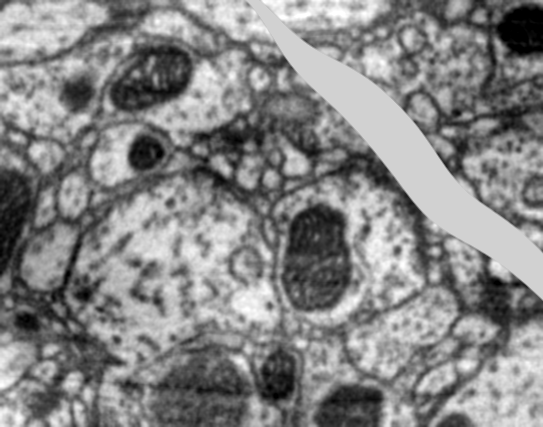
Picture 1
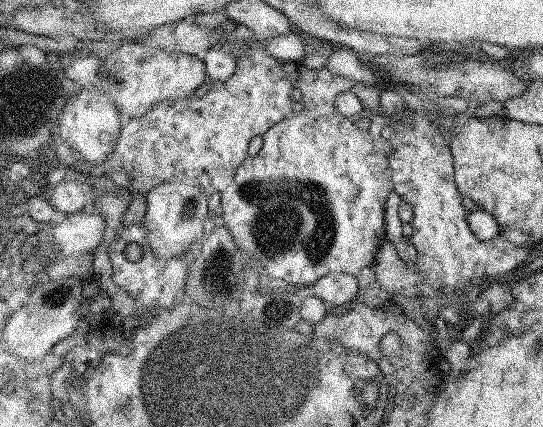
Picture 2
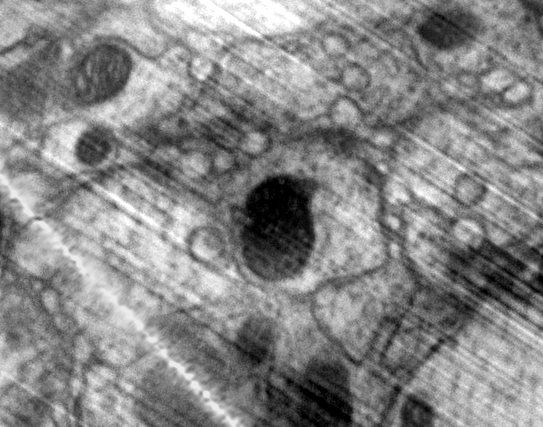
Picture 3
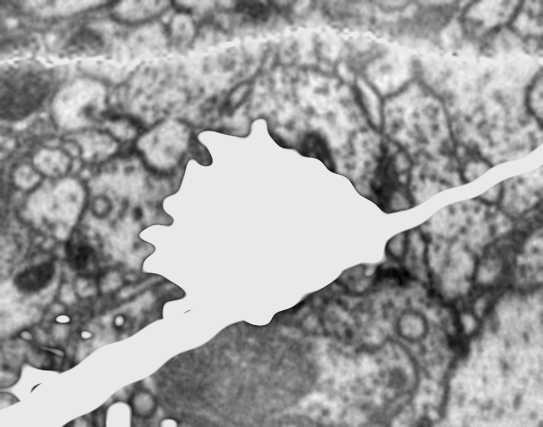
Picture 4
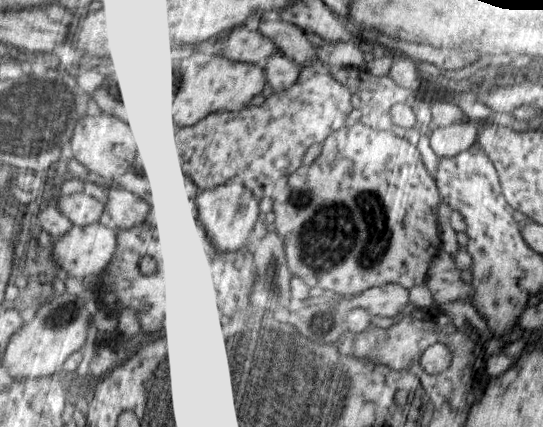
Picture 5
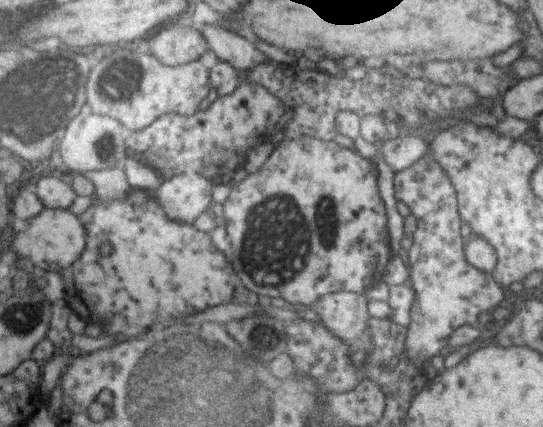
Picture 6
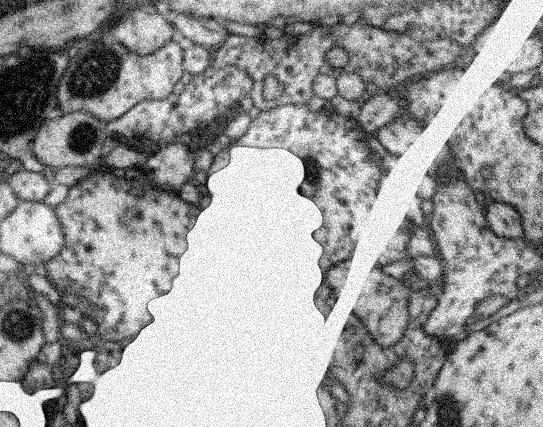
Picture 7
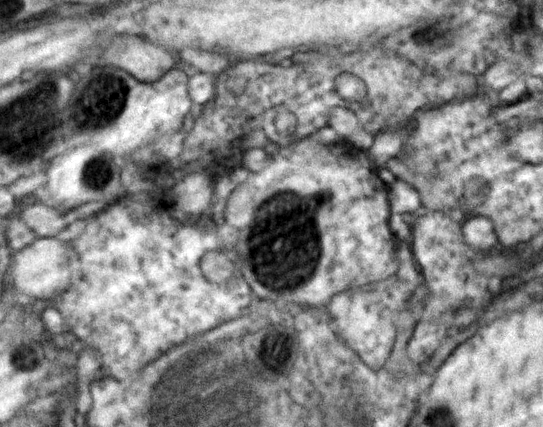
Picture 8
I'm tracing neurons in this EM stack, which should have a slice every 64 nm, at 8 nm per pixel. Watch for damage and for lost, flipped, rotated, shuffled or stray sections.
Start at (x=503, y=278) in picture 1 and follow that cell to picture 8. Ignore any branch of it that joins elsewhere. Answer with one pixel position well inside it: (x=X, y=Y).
(x=478, y=233)

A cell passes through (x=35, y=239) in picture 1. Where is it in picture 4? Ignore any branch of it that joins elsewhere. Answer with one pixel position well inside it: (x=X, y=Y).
(x=53, y=208)

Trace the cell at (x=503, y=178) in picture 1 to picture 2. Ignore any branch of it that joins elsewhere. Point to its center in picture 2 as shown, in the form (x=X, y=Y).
(x=500, y=164)

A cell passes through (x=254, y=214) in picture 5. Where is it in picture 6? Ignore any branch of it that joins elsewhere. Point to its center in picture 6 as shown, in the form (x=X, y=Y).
(x=184, y=197)

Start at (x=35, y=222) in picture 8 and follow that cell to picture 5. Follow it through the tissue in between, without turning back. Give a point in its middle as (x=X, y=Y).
(x=82, y=210)

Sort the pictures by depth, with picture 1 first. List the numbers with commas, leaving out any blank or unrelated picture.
1, 3, 8, 7, 6, 4, 5, 2

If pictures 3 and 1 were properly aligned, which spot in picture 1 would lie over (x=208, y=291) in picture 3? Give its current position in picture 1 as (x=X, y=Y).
(x=244, y=313)

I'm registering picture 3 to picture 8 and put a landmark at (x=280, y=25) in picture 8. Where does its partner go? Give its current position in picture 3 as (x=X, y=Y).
(x=287, y=10)

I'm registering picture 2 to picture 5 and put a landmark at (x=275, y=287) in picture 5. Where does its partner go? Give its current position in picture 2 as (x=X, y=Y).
(x=224, y=280)

